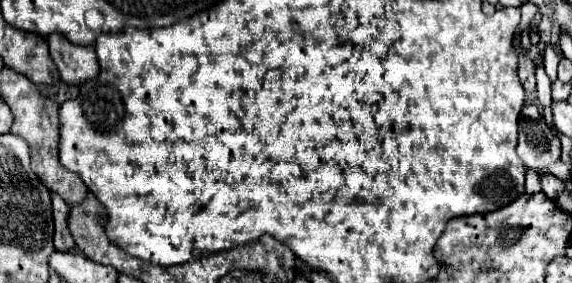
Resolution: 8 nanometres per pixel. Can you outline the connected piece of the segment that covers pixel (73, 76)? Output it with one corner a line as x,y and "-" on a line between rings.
51,35
47,39
51,59
57,65
61,79
69,85
81,85
85,81
97,79
99,63
93,47
81,47
69,43
61,35

